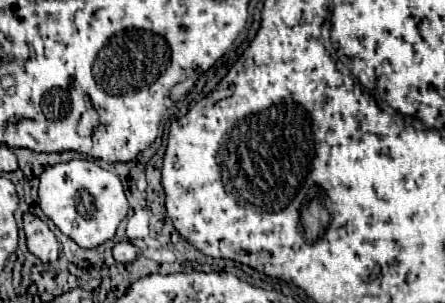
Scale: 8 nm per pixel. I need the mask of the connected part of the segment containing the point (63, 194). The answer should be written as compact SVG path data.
M71 160L65 164L55 164L51 168L47 168L41 174L41 184L39 184L39 206L43 210L43 214L53 220L53 224L65 234L69 236L73 242L77 242L81 248L95 248L101 246L103 242L111 240L115 236L115 230L119 226L119 222L125 218L127 214L127 198L121 186L121 180L103 170L101 166L97 166L95 162L89 160Z

